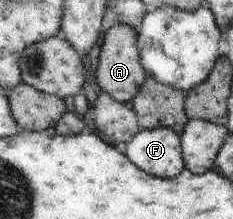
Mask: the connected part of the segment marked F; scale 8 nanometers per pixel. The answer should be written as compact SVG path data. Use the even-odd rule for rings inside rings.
M168 127L141 129L127 142L125 155L140 170L161 179L171 179L185 169L180 137Z

